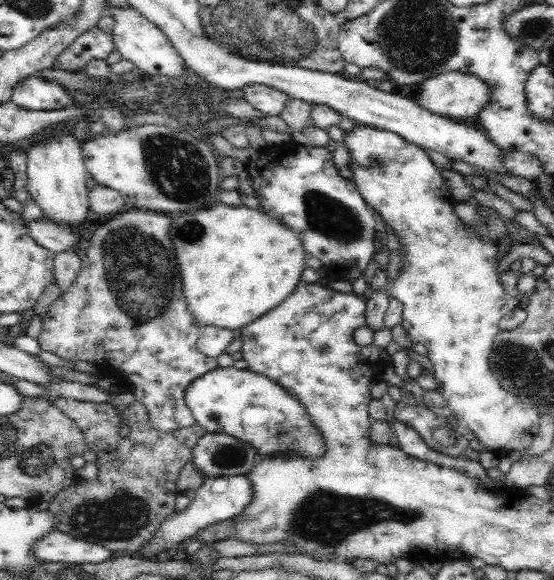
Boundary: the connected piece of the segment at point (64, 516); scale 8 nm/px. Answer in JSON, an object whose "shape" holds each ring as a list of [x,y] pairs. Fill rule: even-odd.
{"shape":[[[57,398],[52,400],[56,408],[59,408],[68,418],[71,418],[77,428],[87,440],[87,447],[98,454],[98,478],[97,480],[84,480],[81,485],[72,485],[60,491],[50,502],[47,508],[49,514],[56,518],[57,530],[78,538],[100,544],[104,548],[113,551],[114,555],[132,555],[140,546],[148,543],[160,522],[166,516],[175,512],[174,500],[178,495],[176,490],[177,480],[184,466],[191,462],[194,447],[207,433],[203,426],[198,423],[181,428],[177,431],[158,431],[152,427],[151,420],[144,405],[134,401],[132,406],[120,416],[114,408],[104,402],[80,402],[76,399]],[[122,420],[130,426],[128,438],[118,438],[118,426]]]}

